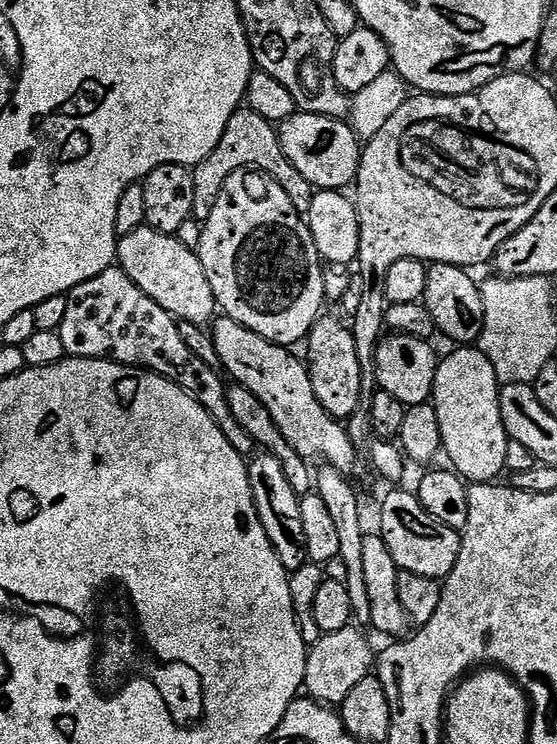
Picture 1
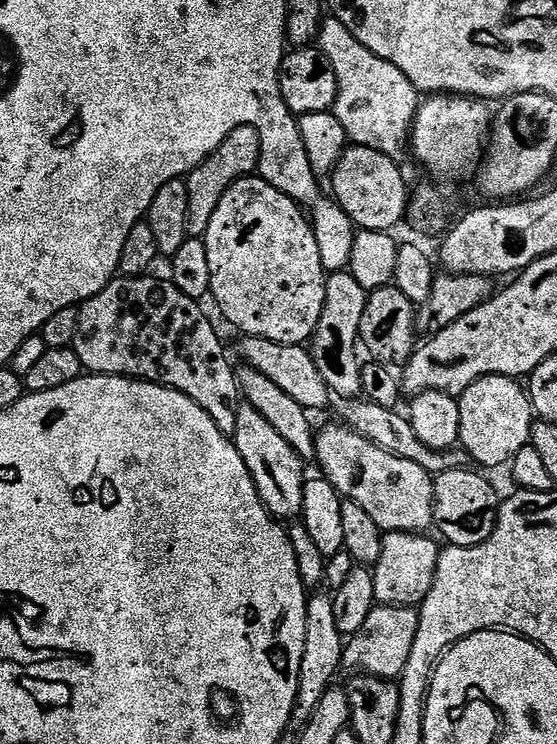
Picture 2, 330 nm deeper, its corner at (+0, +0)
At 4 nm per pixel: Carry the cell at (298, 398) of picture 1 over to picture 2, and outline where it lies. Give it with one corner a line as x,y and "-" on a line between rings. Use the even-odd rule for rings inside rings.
335,423
315,433
315,463
320,464
324,471
321,472
323,479
330,481
344,500
358,502
358,506
362,506
362,510
374,518
381,533
427,533
433,527
433,473
422,470
418,462
410,462
382,450
343,423

